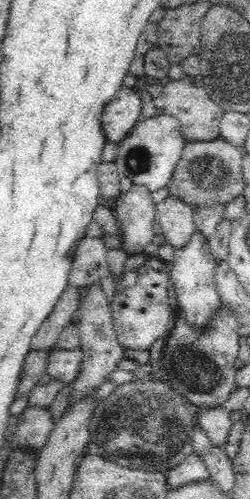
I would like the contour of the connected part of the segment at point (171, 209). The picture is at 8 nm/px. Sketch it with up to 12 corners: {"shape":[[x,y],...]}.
{"shape":[[174,195],[156,203],[166,243],[176,250],[196,230],[192,208]]}

